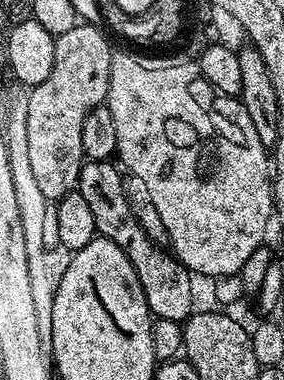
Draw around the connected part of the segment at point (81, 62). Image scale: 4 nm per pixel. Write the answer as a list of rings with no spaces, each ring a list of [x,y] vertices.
[[[80,24],[69,28],[69,32],[58,35],[53,48],[53,69],[49,71],[49,77],[41,80],[41,84],[30,87],[29,96],[26,95],[27,115],[25,116],[25,136],[29,136],[29,164],[33,168],[33,176],[37,180],[38,187],[41,188],[41,196],[47,198],[48,203],[58,203],[59,199],[64,198],[66,194],[72,193],[79,185],[79,177],[81,176],[81,168],[85,161],[83,157],[83,149],[81,148],[81,127],[85,124],[85,116],[89,116],[89,112],[93,112],[93,108],[104,105],[107,101],[107,93],[109,92],[109,64],[111,63],[111,55],[113,46],[107,43],[107,38],[101,32],[102,29],[98,25]]]

